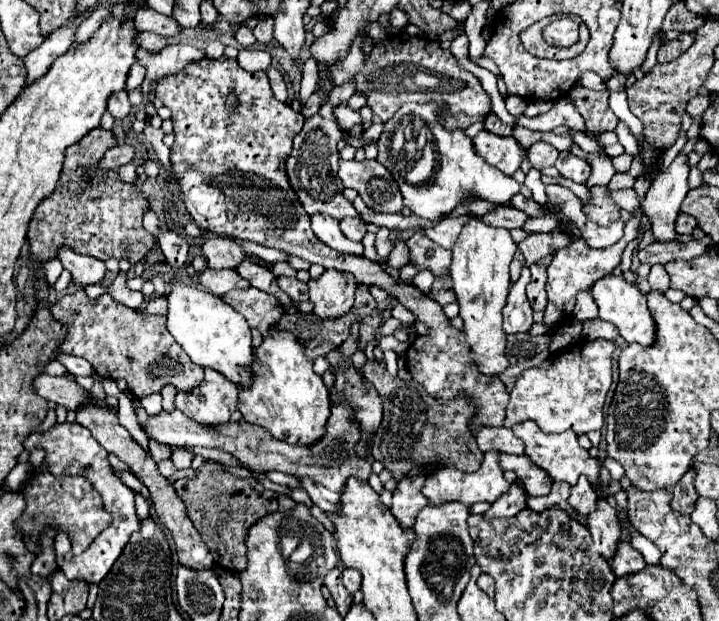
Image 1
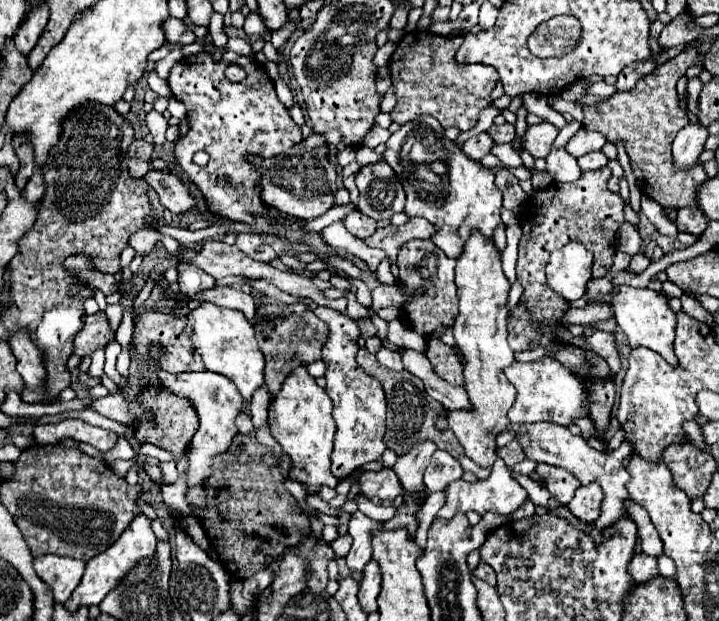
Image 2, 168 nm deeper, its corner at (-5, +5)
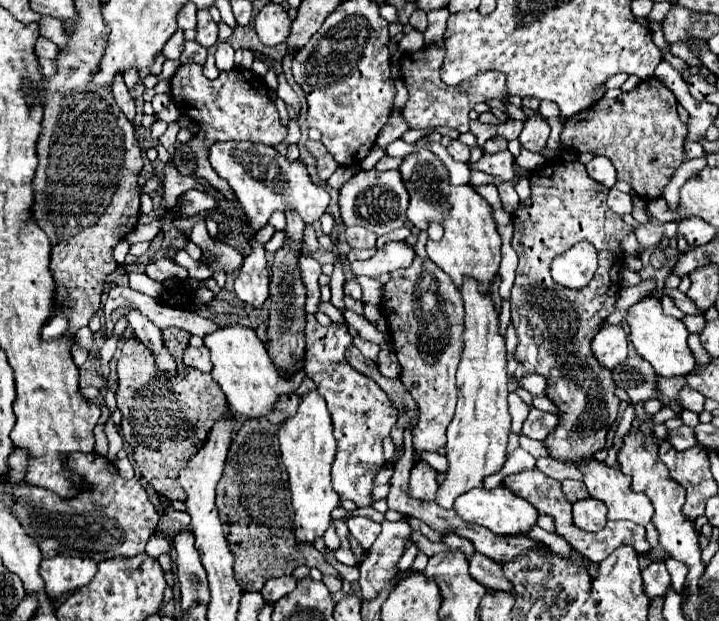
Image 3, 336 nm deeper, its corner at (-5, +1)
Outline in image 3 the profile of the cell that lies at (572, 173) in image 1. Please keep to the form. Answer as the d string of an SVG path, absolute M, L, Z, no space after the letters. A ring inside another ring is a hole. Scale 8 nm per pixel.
M593 157L589 163L587 163L587 173L589 177L593 177L595 181L599 181L601 185L605 187L613 187L615 185L615 169L613 169L613 163L607 159L607 157Z

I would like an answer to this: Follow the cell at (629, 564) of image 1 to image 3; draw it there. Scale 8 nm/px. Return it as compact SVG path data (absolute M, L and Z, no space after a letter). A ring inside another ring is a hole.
M661 561L649 563L649 567L645 567L641 571L641 577L643 577L645 593L647 593L649 599L663 597L667 593L667 589L671 587L671 577L665 569L665 563L661 563Z

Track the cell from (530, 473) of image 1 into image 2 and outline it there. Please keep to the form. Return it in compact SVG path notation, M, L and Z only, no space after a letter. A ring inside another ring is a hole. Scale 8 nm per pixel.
M539 463L537 465L537 473L545 479L545 487L555 495L555 499L561 505L567 505L573 499L577 487L581 485L579 479L573 477L573 473L561 469L561 467Z

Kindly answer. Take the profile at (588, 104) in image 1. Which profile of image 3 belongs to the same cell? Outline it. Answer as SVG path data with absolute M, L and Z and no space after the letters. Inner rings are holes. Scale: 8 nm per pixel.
M657 77L641 81L633 91L621 93L617 99L601 99L597 105L569 117L563 125L561 143L563 149L585 153L593 151L595 155L605 155L613 161L617 169L617 179L625 181L633 187L633 191L643 197L645 201L659 199L663 195L665 185L673 179L675 171L681 167L681 163L687 161L685 157L685 123L681 121L677 109L677 99L673 91Z

